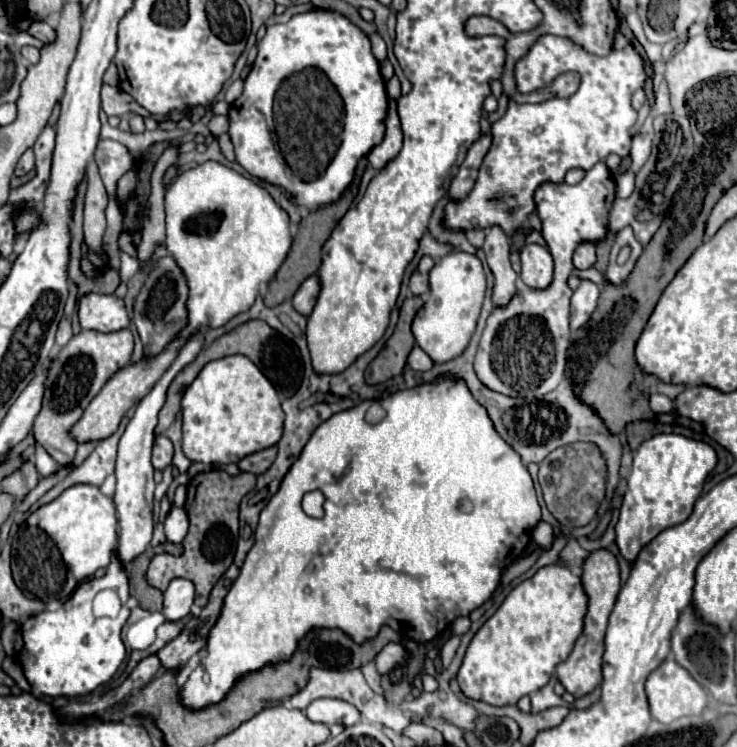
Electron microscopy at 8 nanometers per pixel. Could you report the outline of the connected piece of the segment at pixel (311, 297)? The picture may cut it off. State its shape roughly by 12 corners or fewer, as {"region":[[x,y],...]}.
{"region":[[316,275],[300,285],[292,307],[308,317],[320,289]]}

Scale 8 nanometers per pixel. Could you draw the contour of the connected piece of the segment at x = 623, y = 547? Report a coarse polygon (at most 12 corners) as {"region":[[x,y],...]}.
{"region":[[644,441],[616,523],[634,565],[684,523],[716,466],[708,443]]}

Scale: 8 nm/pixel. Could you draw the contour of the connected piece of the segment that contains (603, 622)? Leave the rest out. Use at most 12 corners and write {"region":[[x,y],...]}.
{"region":[[592,551],[582,565],[584,631],[556,667],[574,697],[602,681],[604,635],[620,591],[618,559]]}

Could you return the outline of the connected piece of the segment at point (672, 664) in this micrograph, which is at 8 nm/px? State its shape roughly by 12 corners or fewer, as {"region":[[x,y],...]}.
{"region":[[668,659],[648,677],[652,717],[702,715],[708,693]]}

